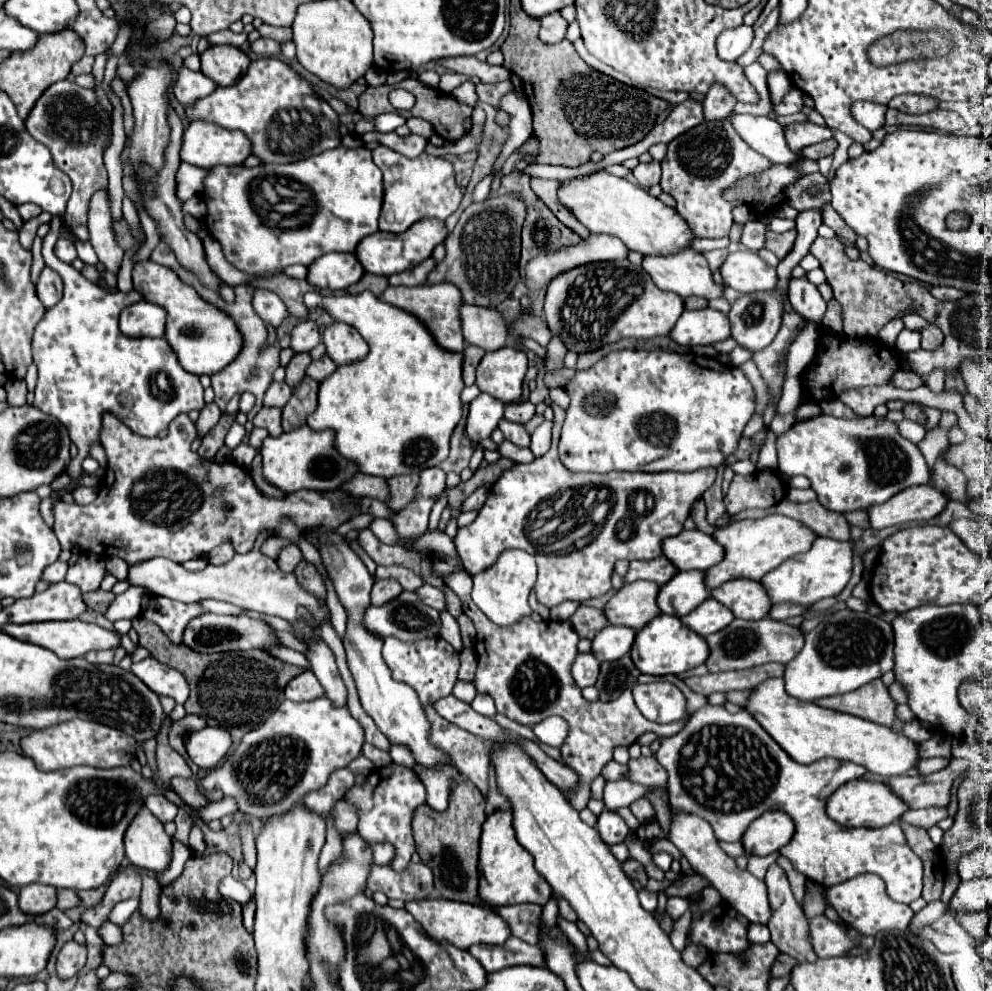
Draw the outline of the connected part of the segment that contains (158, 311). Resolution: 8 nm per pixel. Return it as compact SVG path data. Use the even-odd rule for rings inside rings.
M140 300L130 304L120 314L120 332L128 338L158 338L164 334L166 312L158 304Z

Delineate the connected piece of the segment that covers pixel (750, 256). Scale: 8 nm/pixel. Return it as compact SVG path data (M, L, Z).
M734 252L720 266L726 286L740 292L774 290L778 276L776 268L768 266L756 252Z

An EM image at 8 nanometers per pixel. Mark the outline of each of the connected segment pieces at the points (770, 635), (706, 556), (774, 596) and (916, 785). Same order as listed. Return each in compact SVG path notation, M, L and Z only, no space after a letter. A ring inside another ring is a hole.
M762 618L758 622L734 620L724 630L706 636L706 644L710 648L710 656L706 660L708 672L720 672L720 668L742 670L742 668L760 666L766 662L788 664L804 646L804 636L800 628L794 628L794 626L788 626L784 622L776 622L770 618Z
M684 530L674 538L662 540L662 554L678 570L708 570L724 558L724 548L700 530Z
M816 538L812 548L804 554L792 556L776 570L768 572L760 582L766 588L772 604L800 604L810 606L822 598L838 596L852 574L852 544L832 538Z
M952 758L950 764L934 772L926 778L912 778L912 776L894 776L888 778L886 784L890 790L902 798L910 808L928 808L928 806L946 806L950 800L950 786L956 776L970 770L970 760Z

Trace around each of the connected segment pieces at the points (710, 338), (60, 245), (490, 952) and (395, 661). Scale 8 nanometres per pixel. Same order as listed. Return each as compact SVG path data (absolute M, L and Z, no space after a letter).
M712 308L684 310L672 328L670 338L682 346L714 344L730 338L730 322L726 314Z
M60 238L60 240L56 242L54 252L56 252L56 256L58 256L62 262L66 262L66 264L70 264L70 262L76 258L76 246L74 246L72 240L66 240L66 238Z
M510 938L504 946L490 946L490 944L474 944L468 952L480 960L486 972L496 972L510 966L546 966L546 954L540 944L526 944L520 938Z
M386 638L382 656L392 670L392 676L398 682L412 686L424 706L448 696L458 678L458 652L442 638L426 638L422 642L398 642L398 638Z

